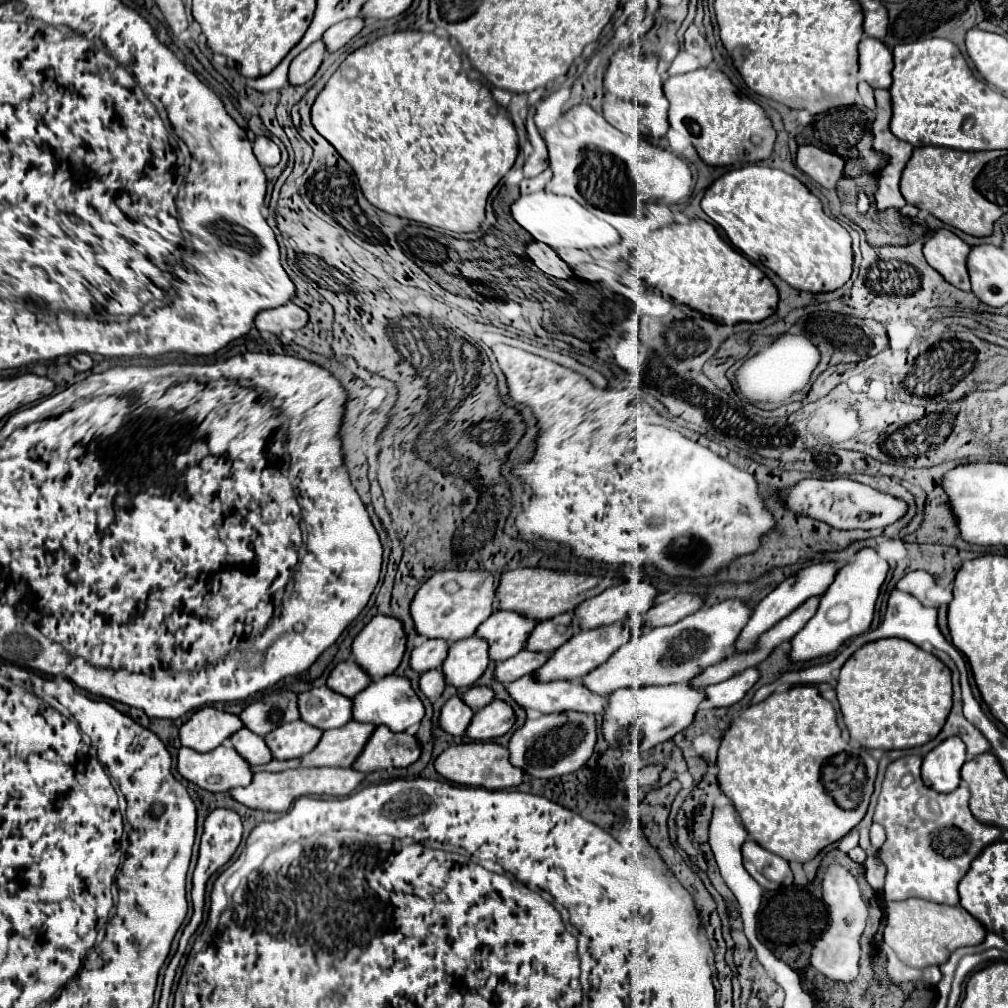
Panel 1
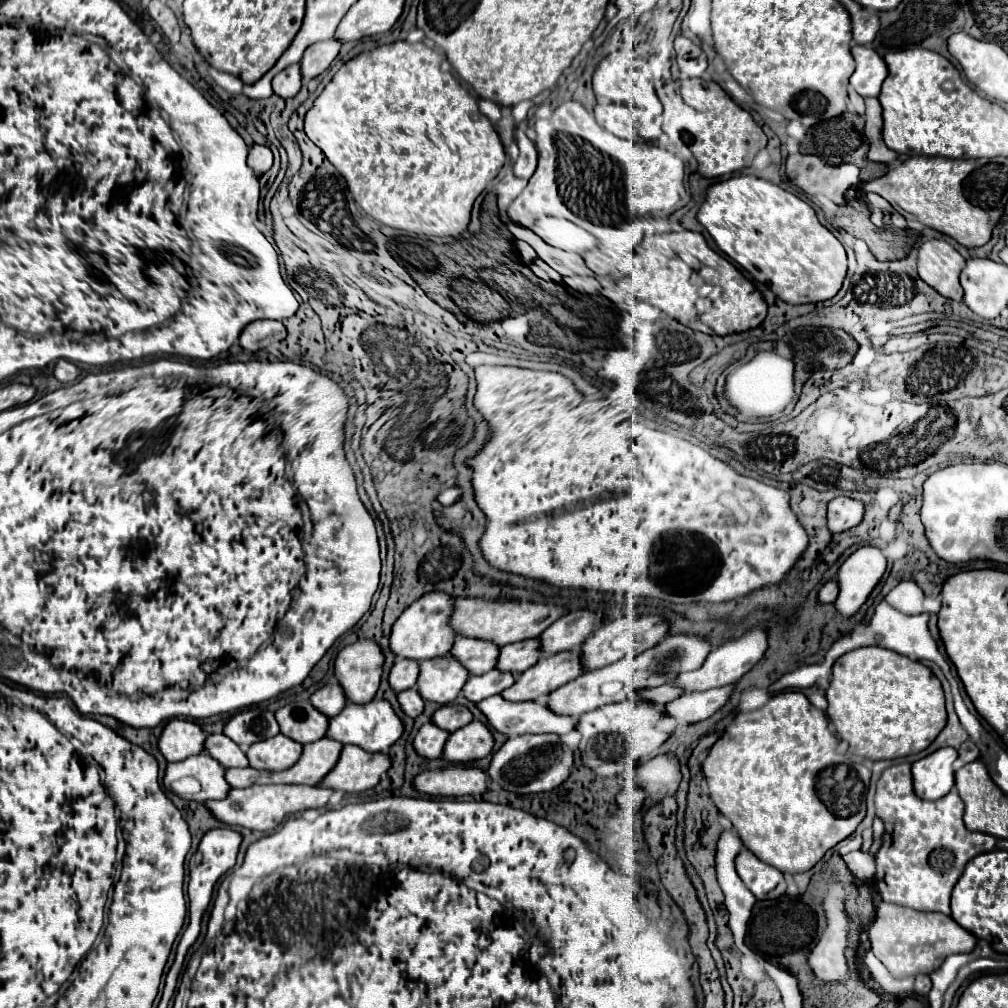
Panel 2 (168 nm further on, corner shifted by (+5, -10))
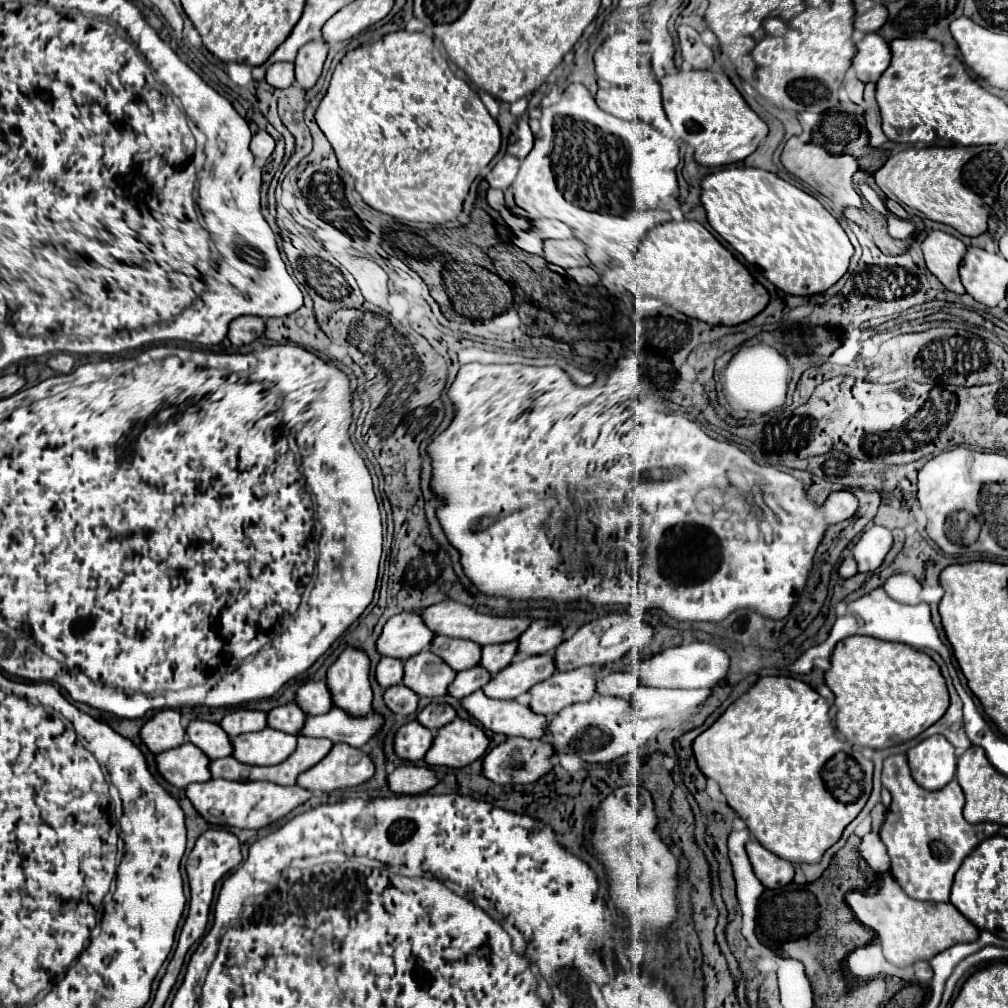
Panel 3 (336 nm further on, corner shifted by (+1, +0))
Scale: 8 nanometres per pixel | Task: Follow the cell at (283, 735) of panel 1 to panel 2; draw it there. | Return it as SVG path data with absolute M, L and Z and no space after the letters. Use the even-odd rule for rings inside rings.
M284 734L254 742L246 750L250 766L256 770L268 770L268 772L278 772L294 766L300 754L302 754L302 744L296 744Z

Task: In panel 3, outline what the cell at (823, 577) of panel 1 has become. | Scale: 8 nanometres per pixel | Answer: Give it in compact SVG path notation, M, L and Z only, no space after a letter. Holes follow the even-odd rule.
M692 642L676 648L668 648L652 658L652 662L638 664L638 678L642 686L658 686L658 688L714 688L728 672L730 656L706 642Z

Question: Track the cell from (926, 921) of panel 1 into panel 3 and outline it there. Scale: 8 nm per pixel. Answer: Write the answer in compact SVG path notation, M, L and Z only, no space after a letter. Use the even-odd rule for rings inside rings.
M888 872L882 876L882 886L876 894L852 892L846 900L854 910L856 918L864 926L874 930L876 940L882 944L884 956L898 966L912 966L920 960L930 960L952 944L972 942L980 934L980 930L972 926L952 904L918 902L914 898L908 898Z

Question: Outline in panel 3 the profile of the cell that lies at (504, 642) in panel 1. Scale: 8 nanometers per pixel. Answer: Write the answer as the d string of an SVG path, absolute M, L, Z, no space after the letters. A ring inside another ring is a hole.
M436 636L432 640L430 650L436 652L440 658L444 658L444 662L448 662L456 672L478 666L482 658L482 646L464 638Z

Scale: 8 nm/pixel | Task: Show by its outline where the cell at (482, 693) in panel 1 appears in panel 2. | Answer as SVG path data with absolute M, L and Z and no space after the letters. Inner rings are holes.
M442 706L432 716L432 724L440 726L446 732L454 732L470 722L472 722L472 714L464 706Z

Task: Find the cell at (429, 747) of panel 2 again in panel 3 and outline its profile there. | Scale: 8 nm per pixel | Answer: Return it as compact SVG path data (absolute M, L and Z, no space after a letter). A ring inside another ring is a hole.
M412 720L396 732L394 748L402 760L416 762L426 756L432 742L434 742L434 732L422 724L418 724L418 720Z

